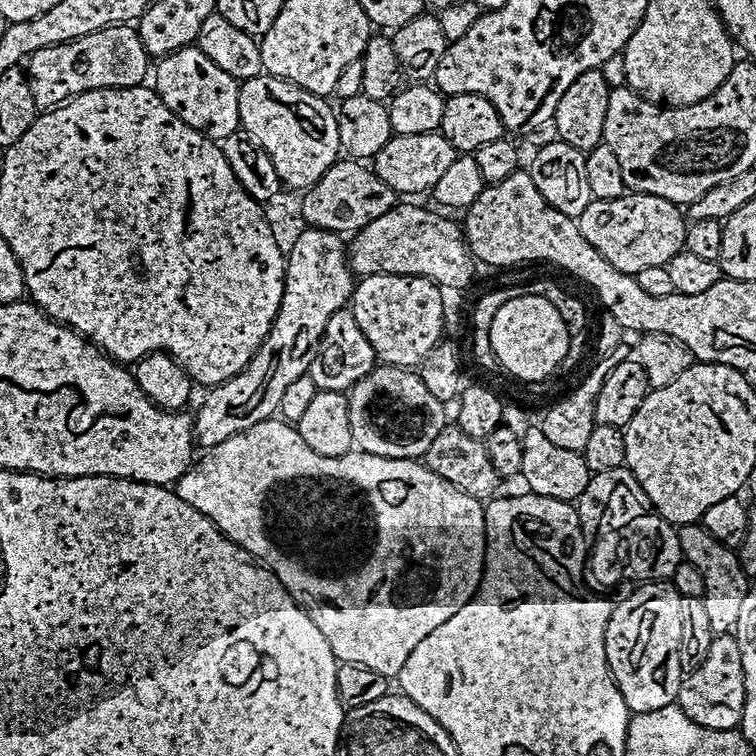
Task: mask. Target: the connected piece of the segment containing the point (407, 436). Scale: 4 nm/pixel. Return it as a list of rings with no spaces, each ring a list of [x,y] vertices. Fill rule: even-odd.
[[[381,363],[373,368],[366,378],[359,380],[347,393],[350,410],[350,434],[353,445],[366,454],[378,454],[382,458],[395,460],[415,460],[423,457],[424,452],[438,438],[440,431],[446,427],[444,420],[445,401],[434,398],[422,382],[419,371],[411,368],[399,368],[393,364]]]

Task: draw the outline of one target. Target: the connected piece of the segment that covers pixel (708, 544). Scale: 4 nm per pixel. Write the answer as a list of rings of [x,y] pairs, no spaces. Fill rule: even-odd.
[[[703,523],[685,524],[679,529],[679,533],[683,559],[687,563],[693,564],[698,570],[698,574],[702,574],[704,583],[702,599],[713,633],[732,632],[738,622],[742,602],[746,599],[750,587],[749,577],[744,575],[739,555],[733,549],[722,546],[722,542],[718,542],[718,538],[714,538],[704,529]]]

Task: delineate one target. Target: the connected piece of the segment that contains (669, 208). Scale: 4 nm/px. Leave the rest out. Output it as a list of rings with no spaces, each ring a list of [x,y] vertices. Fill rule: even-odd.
[[[629,191],[623,196],[609,200],[594,198],[588,203],[586,210],[582,210],[578,223],[582,230],[582,238],[586,238],[586,242],[590,242],[590,246],[594,246],[594,250],[598,250],[598,254],[602,254],[602,258],[606,258],[610,266],[614,266],[614,270],[622,270],[627,276],[635,276],[638,270],[646,270],[650,266],[666,266],[670,258],[674,258],[674,254],[685,251],[686,216],[684,220],[680,212],[683,212],[681,205],[666,198]]]

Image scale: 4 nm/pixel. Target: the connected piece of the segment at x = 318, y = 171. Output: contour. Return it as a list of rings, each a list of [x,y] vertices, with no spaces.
[[[261,74],[243,81],[238,94],[238,114],[240,115],[240,128],[255,142],[258,147],[274,162],[274,170],[278,170],[281,185],[299,190],[307,190],[315,184],[330,166],[336,163],[341,155],[340,139],[338,138],[338,122],[336,112],[328,105],[329,101],[322,96],[315,96],[277,76]]]

